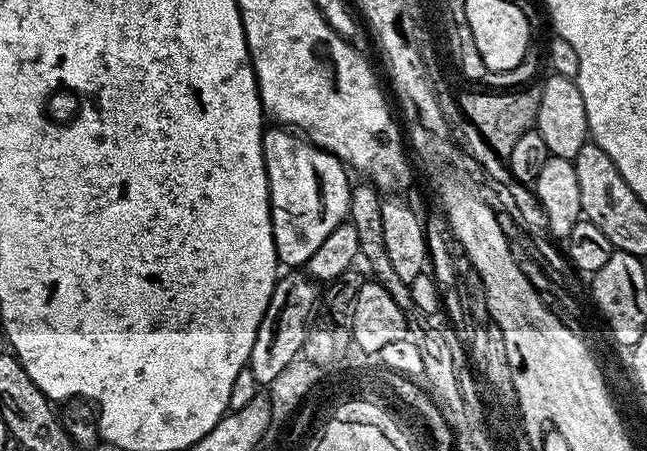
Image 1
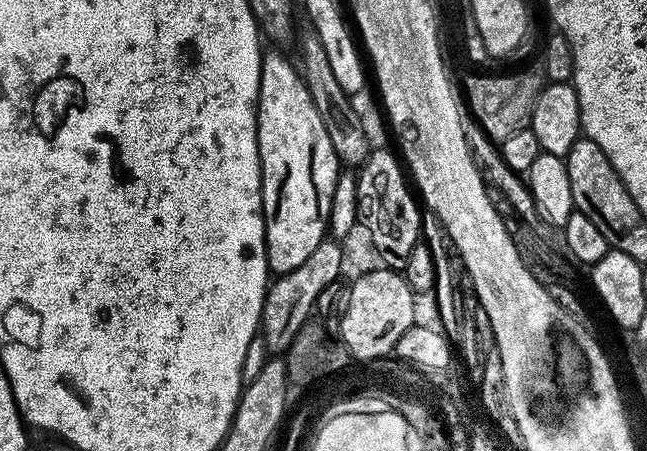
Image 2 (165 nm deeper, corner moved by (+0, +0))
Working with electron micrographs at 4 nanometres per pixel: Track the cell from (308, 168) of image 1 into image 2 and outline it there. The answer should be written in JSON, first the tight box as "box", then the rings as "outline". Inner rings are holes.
{"box":[256,52,342,272],"outline":[[[280,52],[263,53],[260,61],[260,98],[256,106],[256,137],[260,147],[260,193],[264,203],[264,241],[268,271],[289,272],[326,239],[332,195],[342,165],[330,146],[322,117],[314,110],[304,77]]]}

